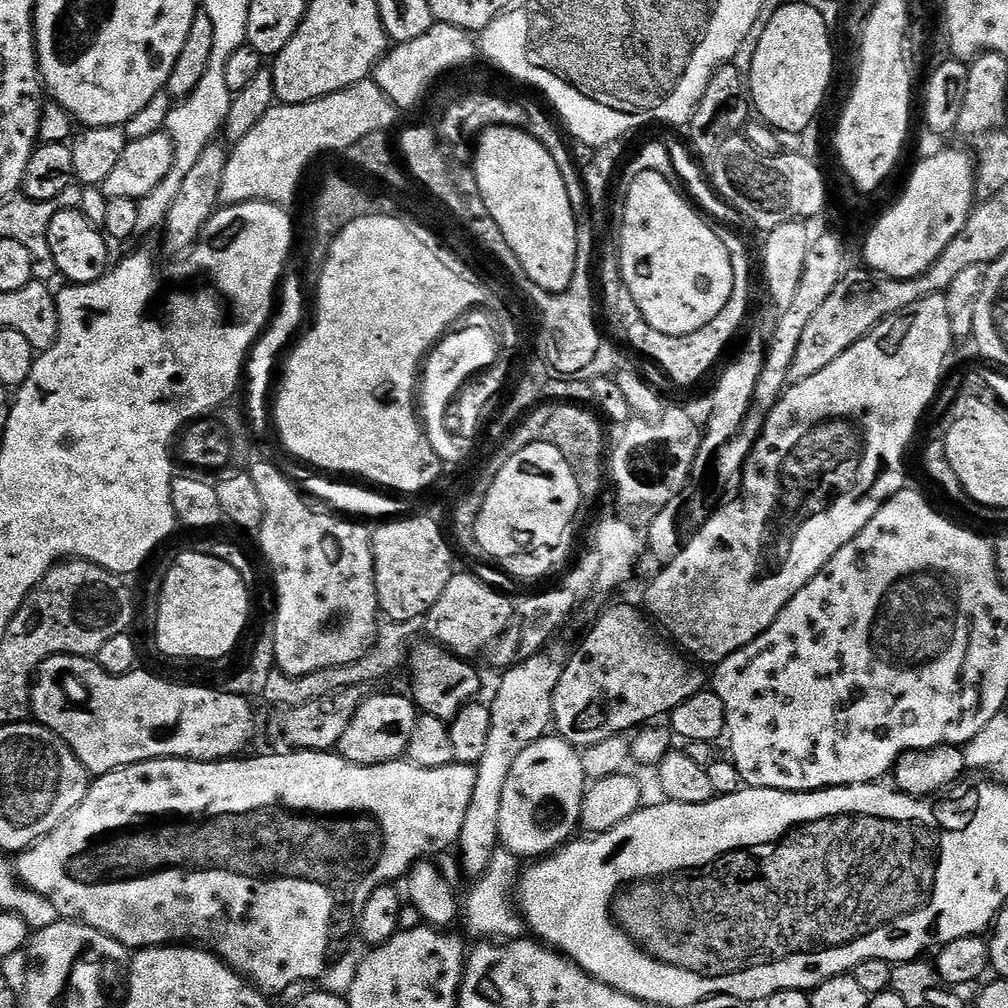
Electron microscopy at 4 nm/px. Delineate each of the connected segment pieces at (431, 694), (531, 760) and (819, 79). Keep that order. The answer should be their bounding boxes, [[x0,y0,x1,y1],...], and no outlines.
[[410,642,480,722],[498,734,586,862],[746,3,833,134]]

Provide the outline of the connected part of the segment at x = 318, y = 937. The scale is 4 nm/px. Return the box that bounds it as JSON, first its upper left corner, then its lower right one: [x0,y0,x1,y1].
[14,750,476,998]

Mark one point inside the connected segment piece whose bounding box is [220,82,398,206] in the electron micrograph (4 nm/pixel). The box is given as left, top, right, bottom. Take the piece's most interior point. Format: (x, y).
(268, 164)

